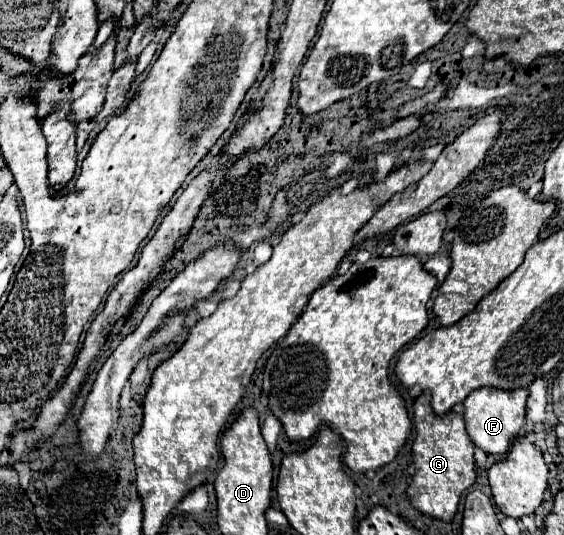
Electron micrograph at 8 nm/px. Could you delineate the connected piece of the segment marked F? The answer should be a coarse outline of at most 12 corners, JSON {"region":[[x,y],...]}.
{"region":[[478,388],[466,430],[504,456],[526,422],[528,388]]}

